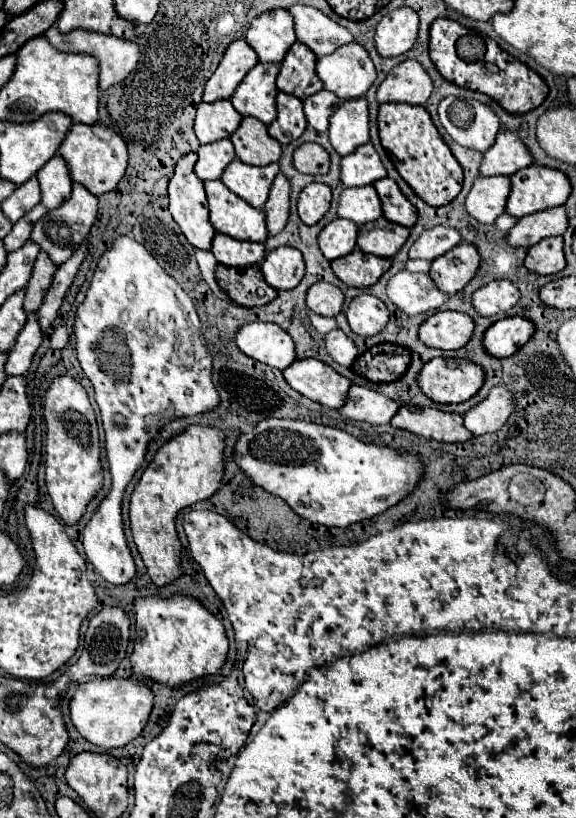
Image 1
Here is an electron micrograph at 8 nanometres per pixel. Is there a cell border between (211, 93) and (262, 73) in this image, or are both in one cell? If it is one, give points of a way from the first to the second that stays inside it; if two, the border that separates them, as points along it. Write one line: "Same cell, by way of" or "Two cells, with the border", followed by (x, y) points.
Two cells, with the border (230, 99), (235, 93), (237, 86), (241, 83), (241, 80), (247, 75), (247, 72), (259, 63)

